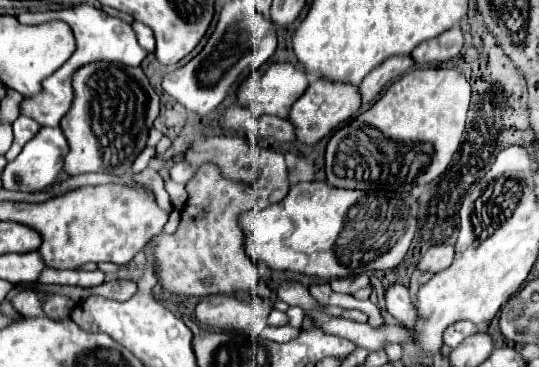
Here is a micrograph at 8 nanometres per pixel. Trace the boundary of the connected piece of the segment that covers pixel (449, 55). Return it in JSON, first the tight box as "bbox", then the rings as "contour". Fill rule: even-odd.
{"bbox":[412,27,464,63],"contour":[[[460,27],[450,29],[448,33],[442,33],[440,37],[434,37],[432,41],[424,41],[424,45],[418,45],[412,51],[412,57],[416,63],[432,63],[432,61],[448,61],[454,59],[464,45],[464,35]]]}

